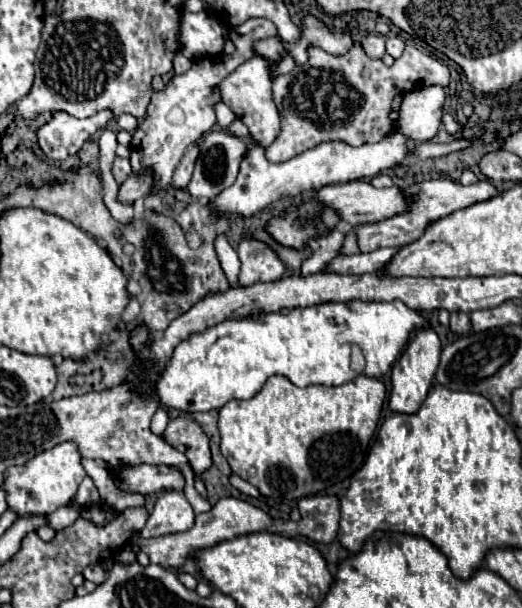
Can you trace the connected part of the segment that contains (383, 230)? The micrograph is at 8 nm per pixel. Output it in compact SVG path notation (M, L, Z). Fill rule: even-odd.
M439 179L439 181L425 181L419 185L411 185L407 187L409 195L415 195L417 201L411 205L411 211L405 215L397 215L391 217L387 221L379 221L379 223L371 223L371 225L361 225L357 227L357 237L359 237L359 249L363 253L375 251L379 247L403 247L409 245L411 241L419 239L423 235L423 229L431 223L437 221L457 209L469 207L473 203L479 201L487 201L491 197L495 197L497 193L501 193L491 181L477 181L473 185L461 185L459 181L451 181L451 179Z

